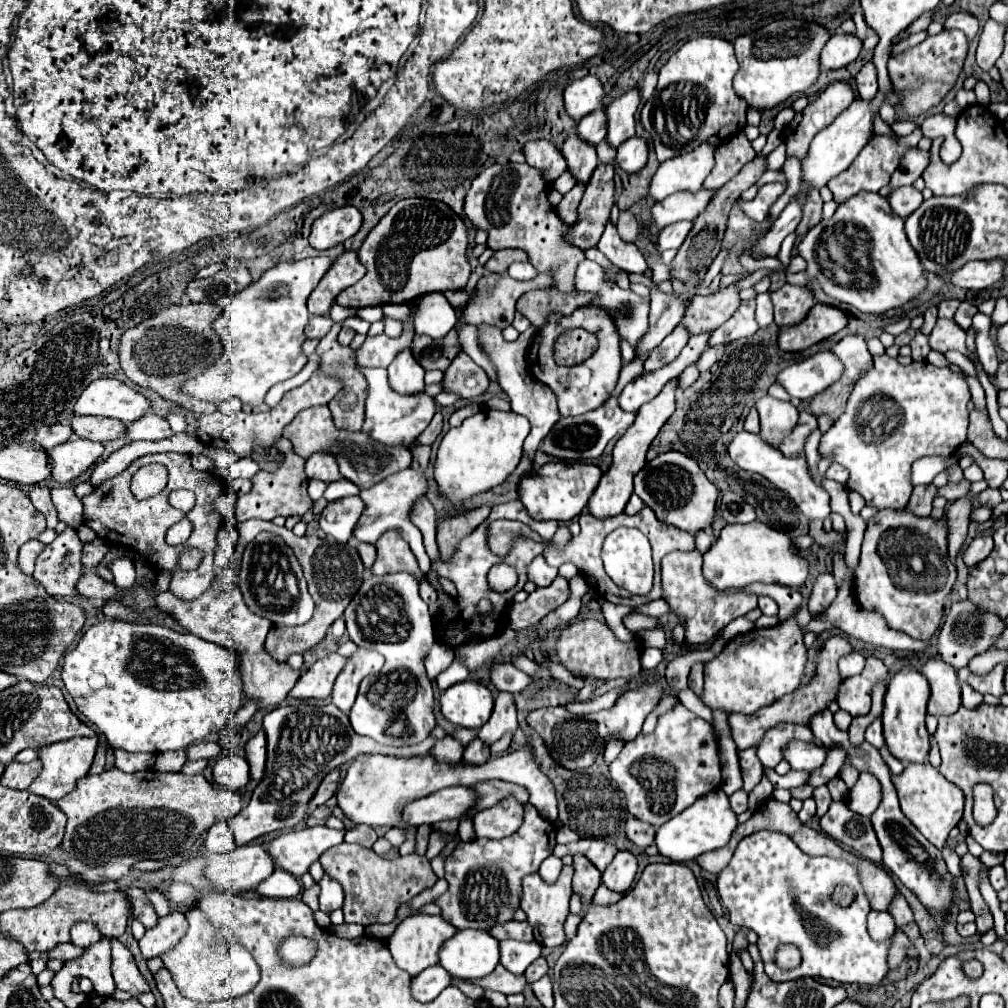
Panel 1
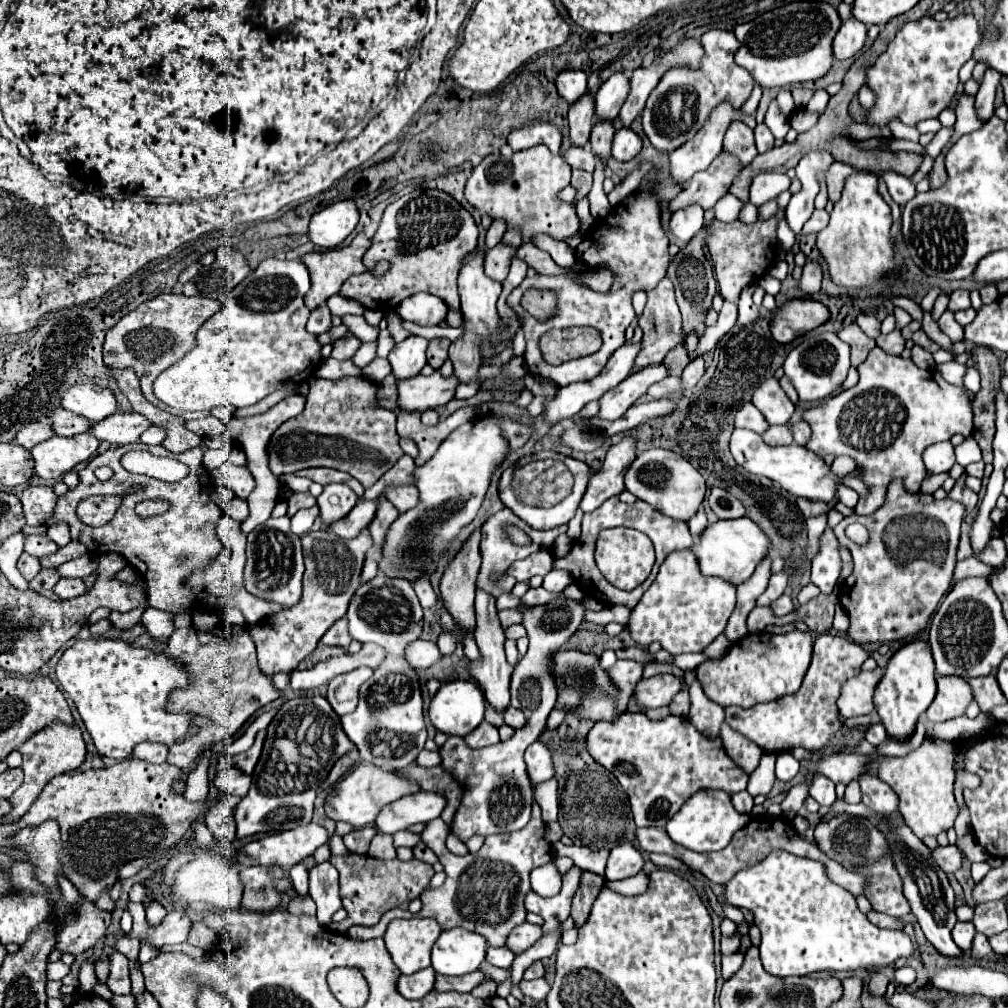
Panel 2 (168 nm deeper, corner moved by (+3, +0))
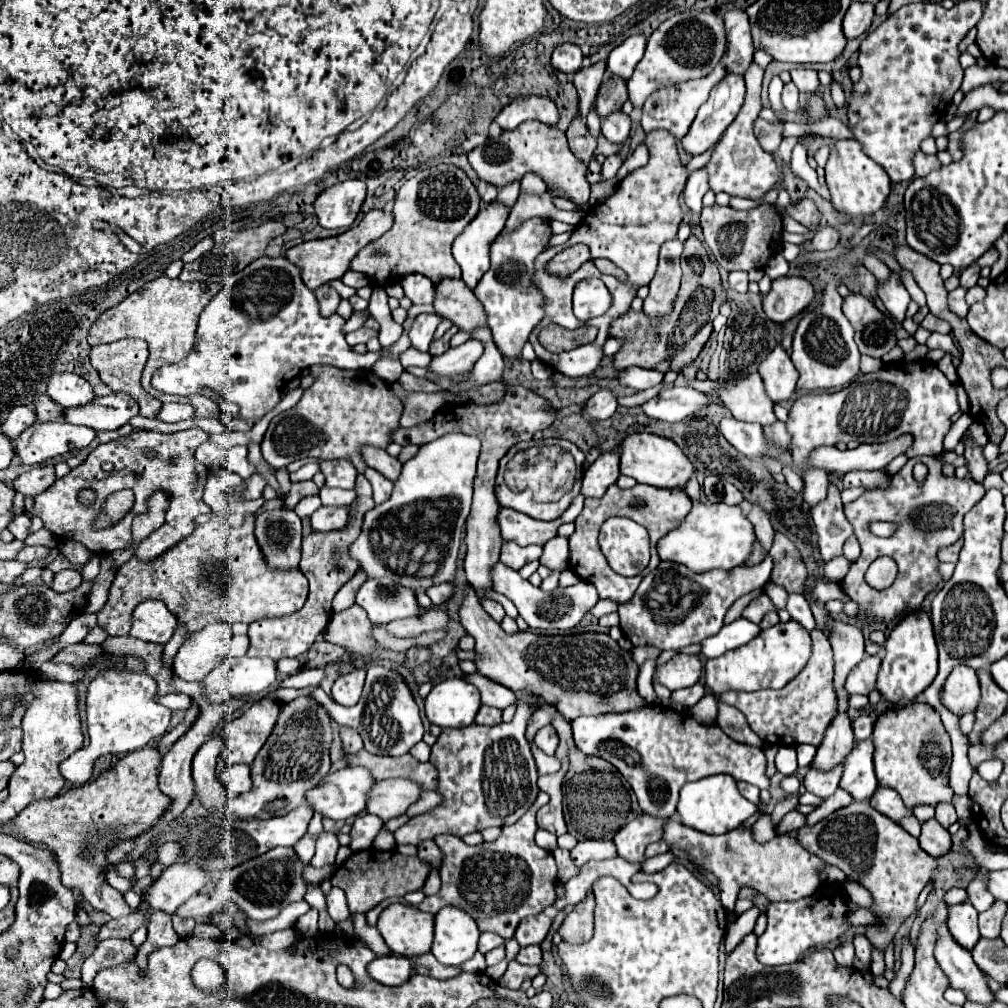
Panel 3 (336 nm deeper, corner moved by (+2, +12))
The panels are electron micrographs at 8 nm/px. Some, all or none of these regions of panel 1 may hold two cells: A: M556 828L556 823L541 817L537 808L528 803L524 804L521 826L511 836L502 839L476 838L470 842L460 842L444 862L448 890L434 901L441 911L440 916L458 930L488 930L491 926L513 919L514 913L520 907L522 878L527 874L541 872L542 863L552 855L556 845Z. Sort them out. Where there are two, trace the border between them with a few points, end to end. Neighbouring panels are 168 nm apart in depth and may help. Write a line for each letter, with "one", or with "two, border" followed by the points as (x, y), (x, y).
A: one

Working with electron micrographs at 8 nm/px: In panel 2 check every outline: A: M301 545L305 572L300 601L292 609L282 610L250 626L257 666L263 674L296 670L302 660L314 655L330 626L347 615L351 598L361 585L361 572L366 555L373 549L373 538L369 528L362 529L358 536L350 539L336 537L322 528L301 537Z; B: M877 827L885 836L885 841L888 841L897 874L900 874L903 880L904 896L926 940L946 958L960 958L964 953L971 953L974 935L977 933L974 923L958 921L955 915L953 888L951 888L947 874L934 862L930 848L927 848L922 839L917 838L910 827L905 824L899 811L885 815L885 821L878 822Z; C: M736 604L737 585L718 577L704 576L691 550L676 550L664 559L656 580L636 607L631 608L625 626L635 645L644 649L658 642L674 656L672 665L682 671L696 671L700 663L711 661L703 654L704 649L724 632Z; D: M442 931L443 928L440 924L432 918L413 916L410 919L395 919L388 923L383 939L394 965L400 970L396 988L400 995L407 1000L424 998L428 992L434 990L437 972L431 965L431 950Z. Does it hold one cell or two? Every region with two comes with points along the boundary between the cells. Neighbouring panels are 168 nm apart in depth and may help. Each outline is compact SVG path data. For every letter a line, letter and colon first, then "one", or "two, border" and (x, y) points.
A: one
B: two, border (957, 920), (951, 928), (950, 934), (952, 940), (965, 952)
C: two, border (702, 653), (685, 652), (674, 657)
D: two, border (431, 965), (418, 969), (413, 973), (400, 973)

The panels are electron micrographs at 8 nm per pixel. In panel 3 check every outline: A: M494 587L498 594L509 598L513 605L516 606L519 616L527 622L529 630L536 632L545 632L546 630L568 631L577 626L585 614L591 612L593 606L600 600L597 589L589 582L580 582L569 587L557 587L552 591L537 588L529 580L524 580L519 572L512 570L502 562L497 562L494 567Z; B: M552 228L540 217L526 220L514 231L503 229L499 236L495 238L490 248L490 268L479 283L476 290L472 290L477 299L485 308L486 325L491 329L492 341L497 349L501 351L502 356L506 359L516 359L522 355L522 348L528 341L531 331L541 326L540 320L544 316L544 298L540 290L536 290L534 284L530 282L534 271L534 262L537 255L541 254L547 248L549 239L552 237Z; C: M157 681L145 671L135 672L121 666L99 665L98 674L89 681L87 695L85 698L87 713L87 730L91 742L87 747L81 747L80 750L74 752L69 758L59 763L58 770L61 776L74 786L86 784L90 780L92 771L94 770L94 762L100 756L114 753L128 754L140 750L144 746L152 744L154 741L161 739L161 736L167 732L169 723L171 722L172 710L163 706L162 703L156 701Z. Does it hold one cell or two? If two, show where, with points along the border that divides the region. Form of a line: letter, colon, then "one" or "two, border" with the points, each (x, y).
A: one
B: one
C: one

